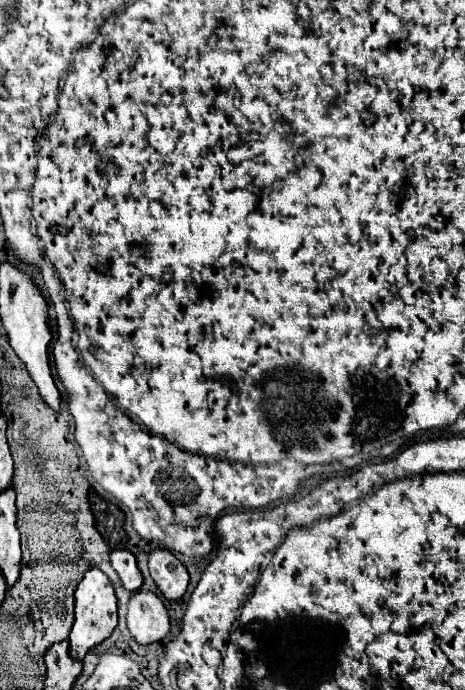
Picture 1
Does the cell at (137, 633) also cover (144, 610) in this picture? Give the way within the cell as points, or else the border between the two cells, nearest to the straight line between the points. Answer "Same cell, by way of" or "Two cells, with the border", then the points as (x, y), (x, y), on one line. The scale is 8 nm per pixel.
Same cell, by way of (146, 621)

